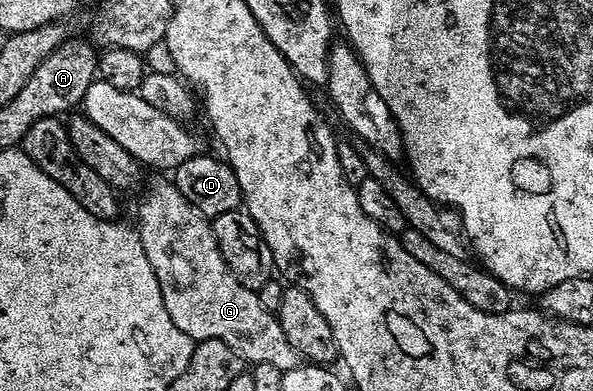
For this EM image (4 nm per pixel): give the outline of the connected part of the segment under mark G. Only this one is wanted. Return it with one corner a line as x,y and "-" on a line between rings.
160,174
153,176
156,177
149,182
148,189
147,184
143,189
138,231
145,261
154,266
160,283
170,322
193,342
226,342
249,365
271,362
284,373
299,368
302,358
286,342
277,313
262,306
257,289
242,286
228,272
209,217
200,213
171,179
163,180

